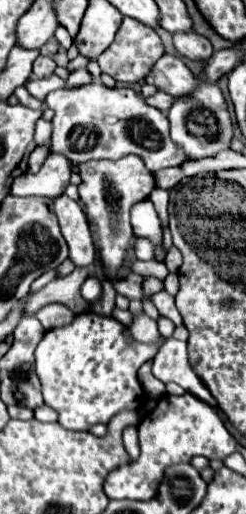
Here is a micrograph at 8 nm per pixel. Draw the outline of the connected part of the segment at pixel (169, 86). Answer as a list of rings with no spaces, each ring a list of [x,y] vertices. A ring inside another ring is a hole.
[[[163,54],[157,60],[145,82],[153,84],[157,90],[167,92],[175,98],[189,96],[193,94],[193,90],[199,90],[201,86],[201,80],[179,58],[169,54]]]

